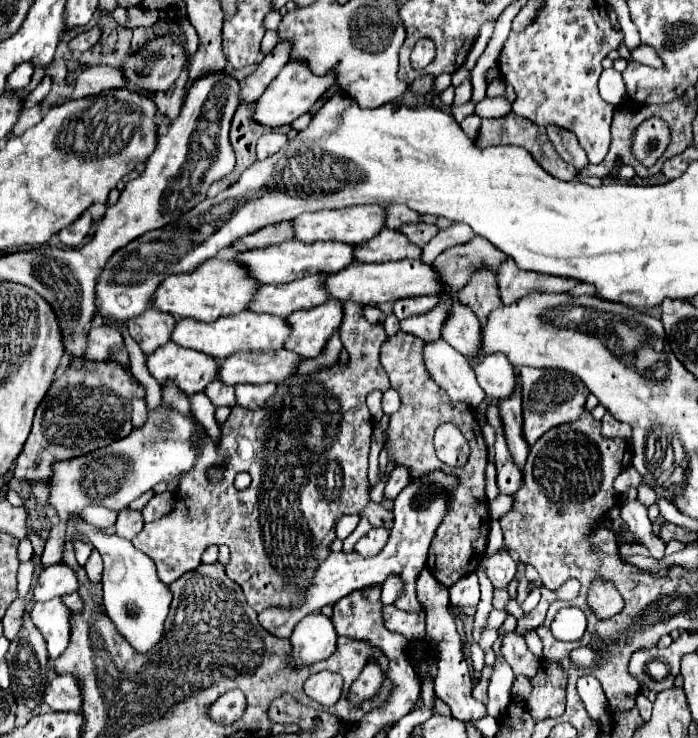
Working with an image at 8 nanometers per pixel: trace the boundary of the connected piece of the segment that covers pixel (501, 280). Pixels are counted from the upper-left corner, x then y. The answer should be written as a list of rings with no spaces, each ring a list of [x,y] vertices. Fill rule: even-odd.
[[[506,258],[498,266],[496,280],[498,280],[498,294],[502,296],[504,304],[512,304],[518,298],[532,294],[532,292],[566,292],[578,286],[576,280],[520,270],[510,258]]]

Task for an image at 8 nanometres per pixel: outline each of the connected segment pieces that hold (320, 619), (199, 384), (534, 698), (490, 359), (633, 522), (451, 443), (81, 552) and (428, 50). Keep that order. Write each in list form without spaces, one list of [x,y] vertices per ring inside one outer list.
[[[320,612],[306,616],[302,622],[296,624],[294,632],[288,638],[292,644],[288,666],[302,668],[330,658],[336,650],[336,638],[338,634],[330,618],[322,616]]]
[[[174,342],[164,344],[148,354],[146,366],[160,386],[172,382],[188,398],[202,392],[212,380],[216,380],[218,372],[214,358],[190,348],[176,346]]]
[[[540,662],[538,674],[530,680],[532,692],[528,698],[528,708],[534,720],[560,718],[566,708],[566,672],[558,662]]]
[[[504,354],[486,356],[478,364],[478,368],[474,368],[474,372],[486,398],[490,400],[502,400],[510,396],[518,384],[514,376],[514,368]]]
[[[630,500],[622,504],[622,520],[628,526],[628,530],[634,534],[634,538],[650,550],[652,558],[662,558],[664,556],[664,542],[654,534],[652,522],[648,520],[646,506],[640,504],[638,500]]]
[[[452,423],[438,426],[434,434],[434,447],[440,462],[444,462],[452,468],[464,466],[468,462],[470,446],[468,446],[466,438],[462,436],[462,432]]]
[[[74,540],[74,550],[76,550],[76,560],[80,566],[84,566],[92,554],[92,546],[86,544],[86,542],[80,542],[80,540]]]
[[[420,40],[418,46],[414,46],[412,54],[410,54],[410,62],[412,62],[412,68],[414,70],[420,70],[420,68],[426,68],[436,56],[436,46],[432,40]]]

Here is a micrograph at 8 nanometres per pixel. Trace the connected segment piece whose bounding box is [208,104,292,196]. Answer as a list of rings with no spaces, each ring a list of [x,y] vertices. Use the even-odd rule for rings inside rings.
[[[254,104],[238,106],[238,110],[232,118],[232,128],[230,128],[230,144],[232,144],[234,154],[236,154],[236,168],[230,176],[224,176],[222,180],[214,182],[208,196],[216,196],[218,192],[222,192],[226,186],[236,182],[240,178],[240,174],[250,164],[256,162],[256,142],[262,134],[266,134],[266,132],[284,132],[284,134],[288,134],[292,130],[290,126],[282,126],[282,128],[260,126],[252,120],[252,112],[254,112]]]

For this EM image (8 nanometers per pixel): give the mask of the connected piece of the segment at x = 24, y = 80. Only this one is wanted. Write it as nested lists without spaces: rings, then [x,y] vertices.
[[[24,62],[6,78],[6,84],[8,88],[24,88],[30,82],[30,76],[32,76],[32,66]]]

